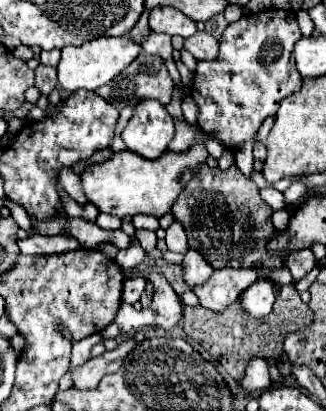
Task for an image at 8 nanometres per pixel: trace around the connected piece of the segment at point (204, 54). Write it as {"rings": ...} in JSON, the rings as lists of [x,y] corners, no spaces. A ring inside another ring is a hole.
{"rings":[[[195,32],[193,36],[185,38],[183,48],[191,52],[195,60],[213,60],[219,54],[219,42],[207,32]]]}

